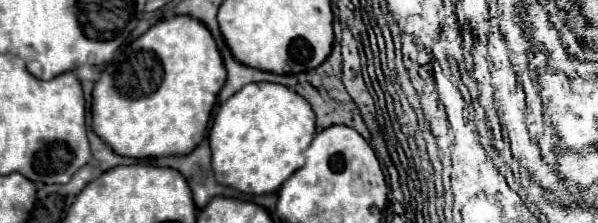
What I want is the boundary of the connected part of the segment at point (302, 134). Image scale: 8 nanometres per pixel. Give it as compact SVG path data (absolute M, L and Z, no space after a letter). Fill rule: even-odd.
M252 83L224 101L210 129L212 171L220 185L248 195L274 193L304 165L302 151L316 133L312 107L296 91L278 83Z

